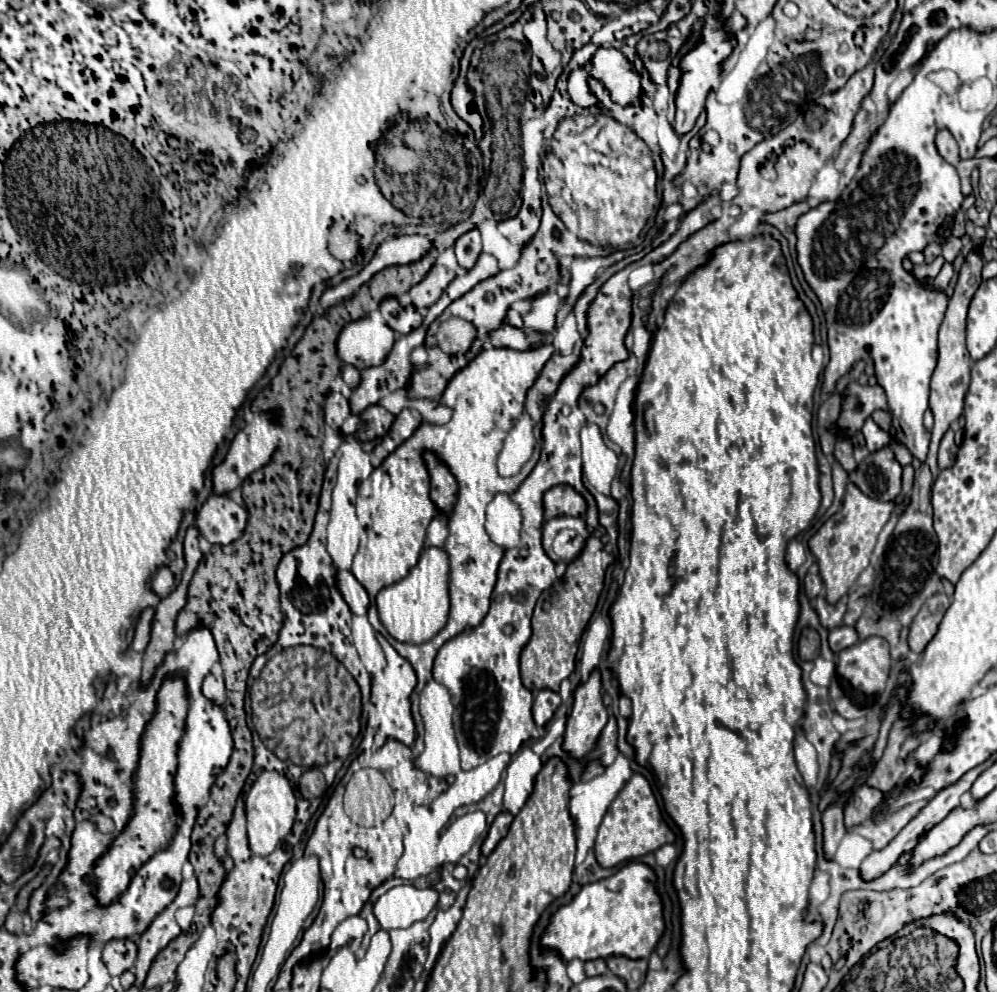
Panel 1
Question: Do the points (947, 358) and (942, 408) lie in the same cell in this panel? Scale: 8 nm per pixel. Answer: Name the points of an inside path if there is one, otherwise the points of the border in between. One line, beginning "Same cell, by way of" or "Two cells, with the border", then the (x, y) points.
Same cell, by way of (940, 383)

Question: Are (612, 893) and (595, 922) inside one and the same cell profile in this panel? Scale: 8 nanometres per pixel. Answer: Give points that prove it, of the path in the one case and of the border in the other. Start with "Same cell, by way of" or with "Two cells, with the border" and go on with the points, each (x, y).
Same cell, by way of (602, 907)

